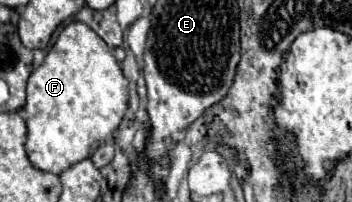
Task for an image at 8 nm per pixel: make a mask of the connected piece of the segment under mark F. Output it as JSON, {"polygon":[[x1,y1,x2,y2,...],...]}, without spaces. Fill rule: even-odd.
{"polygon":[[72,21,62,29,44,63,32,71,26,95,28,159,36,169,60,175,70,165,92,157,94,149,118,129,128,107,128,79,110,47,88,25]]}

